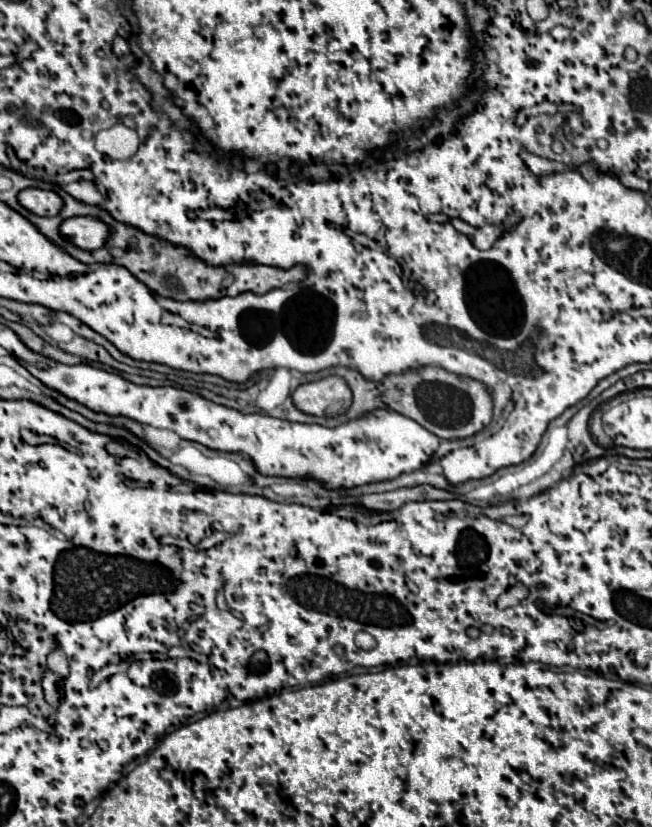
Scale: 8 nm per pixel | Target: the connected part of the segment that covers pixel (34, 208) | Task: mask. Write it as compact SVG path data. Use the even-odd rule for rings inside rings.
M27 188L19 194L19 202L31 210L37 216L57 216L61 212L61 196L53 190L41 190L41 188Z

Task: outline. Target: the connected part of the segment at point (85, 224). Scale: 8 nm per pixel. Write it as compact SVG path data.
M69 218L61 224L61 234L67 236L75 246L83 250L97 250L105 246L105 238L109 238L109 224L99 218Z

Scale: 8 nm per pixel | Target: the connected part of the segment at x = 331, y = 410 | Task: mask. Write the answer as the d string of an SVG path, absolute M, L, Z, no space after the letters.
M337 376L307 382L293 392L293 404L305 414L337 416L349 408L349 386Z

